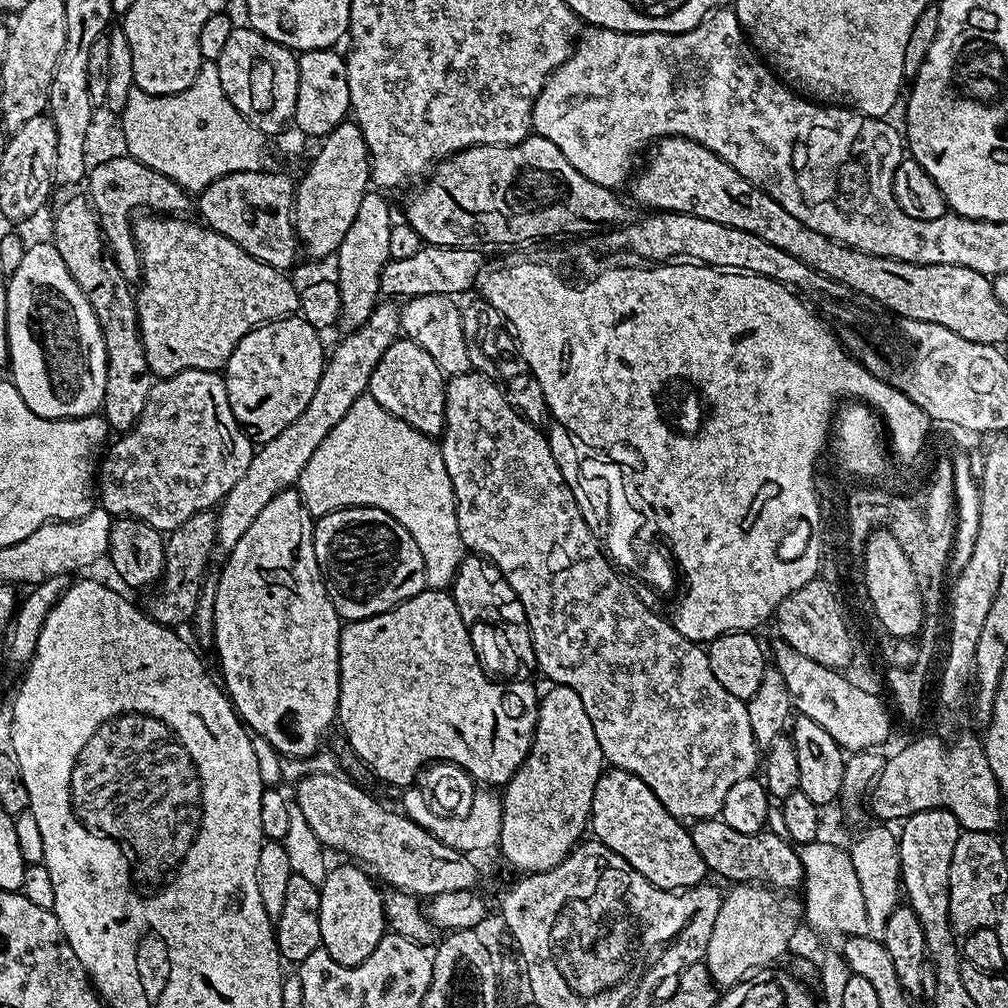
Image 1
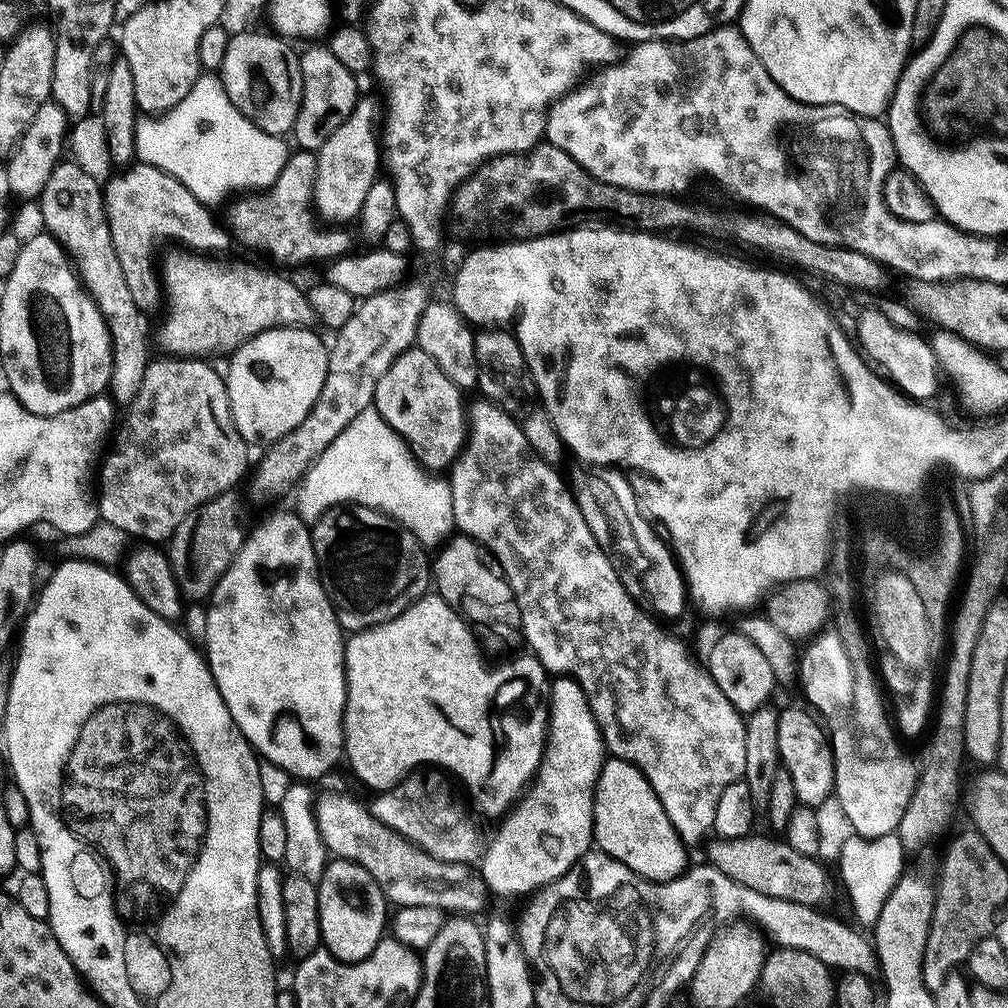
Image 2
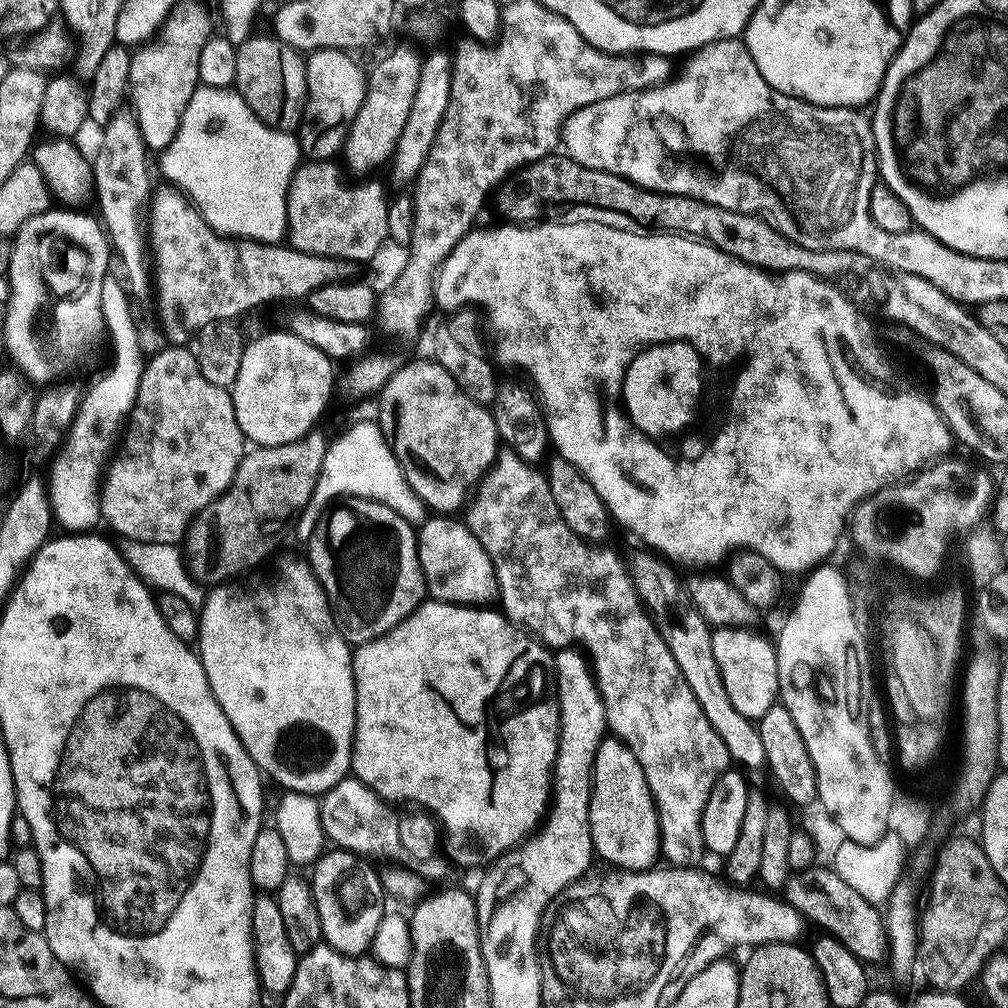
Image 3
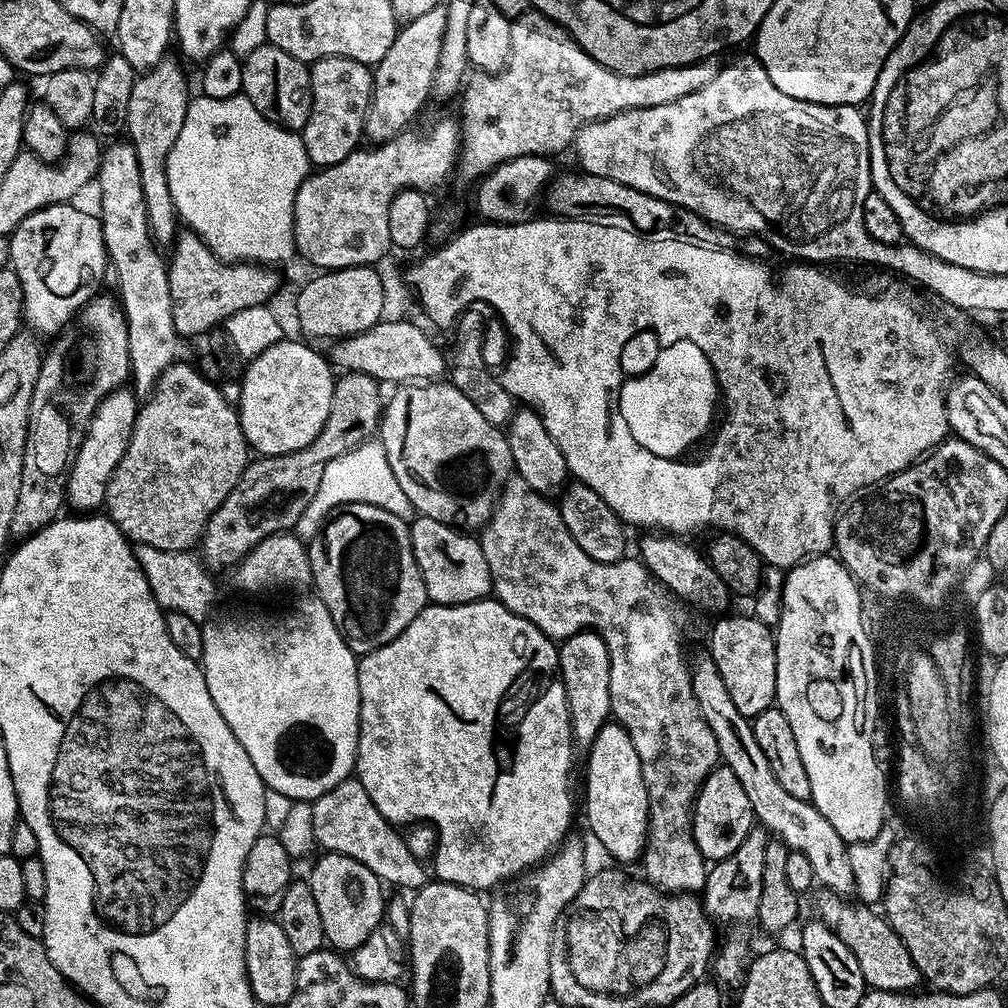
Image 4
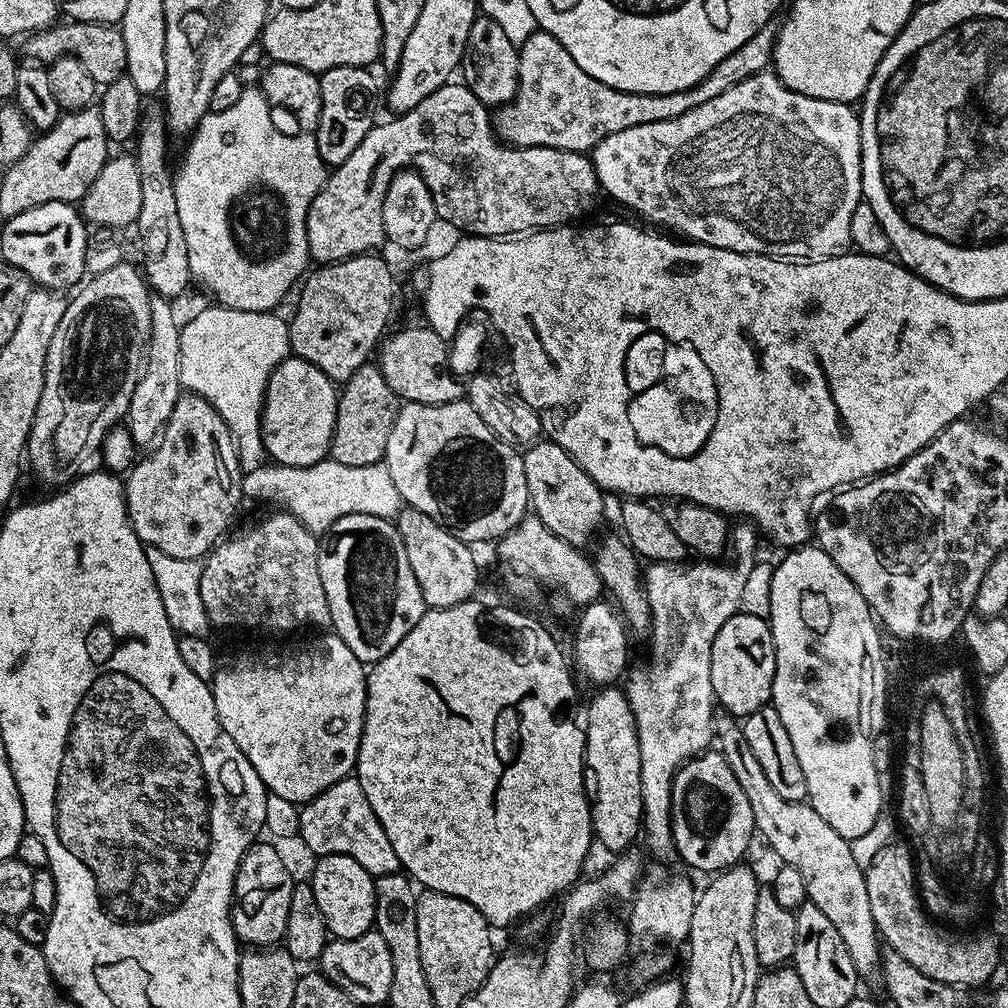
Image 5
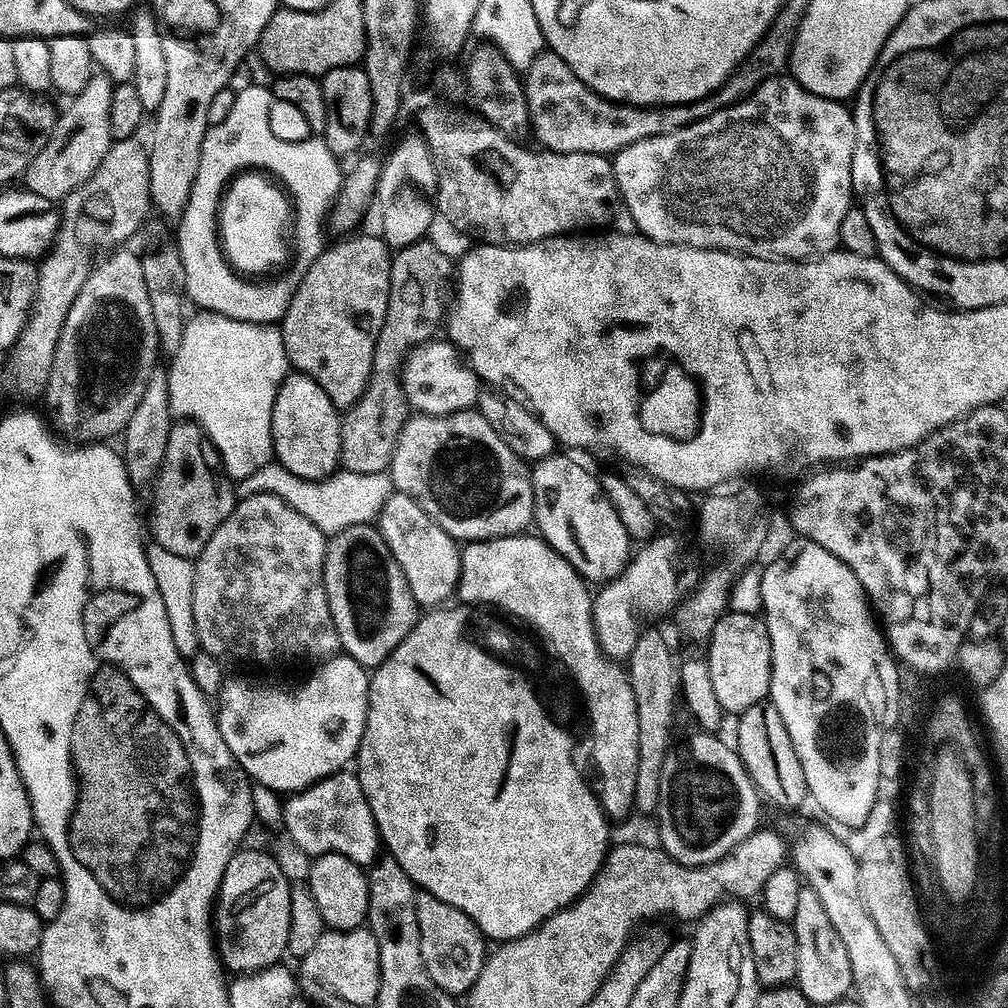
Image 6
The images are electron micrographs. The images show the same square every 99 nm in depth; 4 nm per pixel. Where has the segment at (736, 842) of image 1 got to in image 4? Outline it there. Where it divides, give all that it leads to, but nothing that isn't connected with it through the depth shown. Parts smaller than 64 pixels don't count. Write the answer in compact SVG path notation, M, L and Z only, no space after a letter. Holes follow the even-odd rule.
M827 890L817 891L815 896L815 915L826 927L834 930L834 934L838 934L846 946L850 946L850 954L858 958L858 966L862 966L862 978L869 989L901 994L919 989L916 987L922 984L922 977L914 958L910 958L910 950L906 950L904 939L875 907L861 902L851 904L851 899Z

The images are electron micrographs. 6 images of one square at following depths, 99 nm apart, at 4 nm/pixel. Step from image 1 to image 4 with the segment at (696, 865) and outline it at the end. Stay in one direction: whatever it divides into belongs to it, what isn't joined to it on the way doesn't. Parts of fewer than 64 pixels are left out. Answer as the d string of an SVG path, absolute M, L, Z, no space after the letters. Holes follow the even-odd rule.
M606 723L602 726L602 730L598 730L592 747L587 749L586 756L588 756L588 777L584 780L584 812L588 815L588 828L592 831L593 838L616 860L621 860L624 864L630 863L631 860L639 861L644 854L644 845L648 842L648 791L642 778L642 762L634 750L634 742L630 742L630 734L626 734L626 730L618 723Z

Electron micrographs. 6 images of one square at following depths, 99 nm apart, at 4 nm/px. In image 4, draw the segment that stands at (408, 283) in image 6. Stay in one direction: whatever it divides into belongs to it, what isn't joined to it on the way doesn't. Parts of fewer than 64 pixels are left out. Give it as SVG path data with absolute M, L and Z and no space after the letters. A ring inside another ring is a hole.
M361 372L337 375L335 381L330 418L326 418L326 426L318 438L314 438L310 446L289 456L253 459L240 475L234 490L210 517L202 541L205 568L216 574L227 573L266 538L295 529L298 518L302 518L306 506L310 506L318 490L318 482L322 482L322 470L326 470L334 458L354 451L359 444L377 435L382 415L381 385L378 381Z

